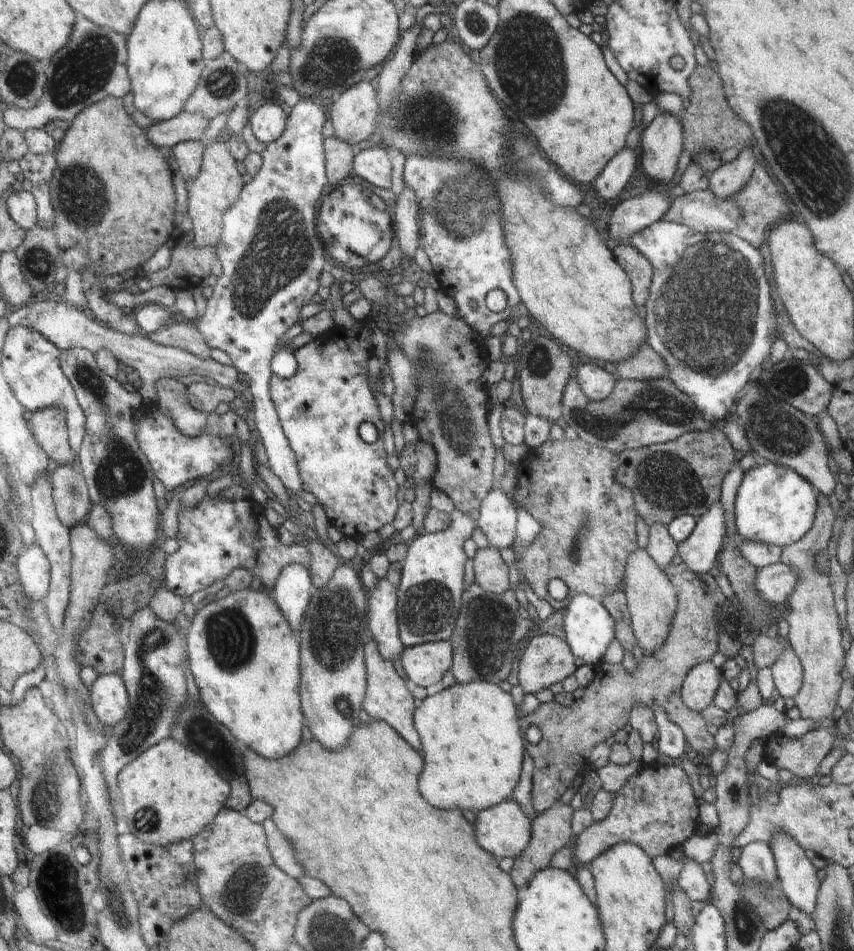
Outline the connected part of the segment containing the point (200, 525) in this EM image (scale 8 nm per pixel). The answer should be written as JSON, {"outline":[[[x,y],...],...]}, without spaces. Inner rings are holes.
{"outline":[[[204,497],[193,508],[180,510],[178,539],[180,548],[166,556],[165,574],[169,587],[184,598],[194,596],[196,592],[212,586],[214,582],[228,578],[236,568],[244,567],[253,570],[253,576],[258,575],[262,579],[262,586],[272,590],[275,580],[280,571],[292,563],[300,563],[309,567],[310,555],[303,548],[304,542],[297,540],[295,544],[284,546],[276,537],[276,534],[264,518],[263,509],[259,508],[258,502],[253,498],[246,500],[214,500],[213,497]]]}

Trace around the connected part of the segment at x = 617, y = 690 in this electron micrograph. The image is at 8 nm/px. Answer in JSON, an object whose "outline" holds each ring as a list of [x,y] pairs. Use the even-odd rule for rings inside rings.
{"outline":[[[683,562],[670,564],[666,570],[677,590],[679,610],[672,621],[667,641],[654,653],[644,653],[642,665],[637,664],[635,674],[629,674],[622,664],[612,665],[601,660],[594,665],[594,678],[585,688],[584,695],[575,699],[572,705],[560,705],[556,701],[540,703],[536,712],[520,719],[524,747],[534,763],[531,801],[538,815],[558,802],[578,773],[591,767],[588,758],[592,748],[628,724],[634,703],[645,704],[652,710],[654,705],[666,709],[669,719],[682,729],[694,757],[703,755],[708,762],[715,750],[714,735],[706,729],[704,717],[686,706],[682,686],[692,668],[720,654],[722,625],[718,614],[721,603],[727,598],[718,587],[714,573],[695,573]],[[530,726],[536,726],[542,732],[542,739],[536,744],[526,740]]]}

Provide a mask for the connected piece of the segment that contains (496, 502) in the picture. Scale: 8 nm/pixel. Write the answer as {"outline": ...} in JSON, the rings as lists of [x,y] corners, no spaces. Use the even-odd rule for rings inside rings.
{"outline":[[[493,488],[482,499],[477,514],[477,526],[484,532],[489,546],[514,546],[517,529],[517,510],[506,493]]]}

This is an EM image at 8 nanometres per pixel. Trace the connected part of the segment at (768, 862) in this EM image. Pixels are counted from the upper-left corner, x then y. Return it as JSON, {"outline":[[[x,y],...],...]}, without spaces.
{"outline":[[[756,841],[744,845],[738,862],[745,877],[767,883],[778,879],[774,855],[766,843]]]}

